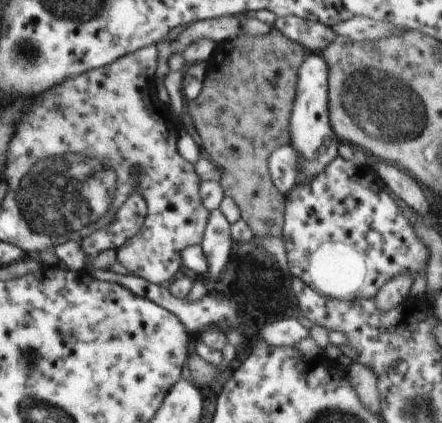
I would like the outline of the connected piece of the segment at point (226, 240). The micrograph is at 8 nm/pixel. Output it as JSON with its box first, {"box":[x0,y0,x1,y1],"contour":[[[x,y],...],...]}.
{"box":[200,209,233,289],"contour":[[[212,209],[207,218],[206,232],[203,233],[203,241],[200,242],[203,253],[207,257],[207,274],[204,280],[209,289],[215,287],[217,276],[226,264],[229,250],[233,240],[229,233],[229,222],[220,210]]]}

